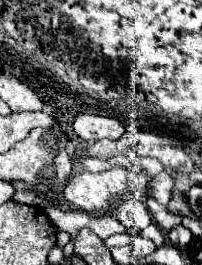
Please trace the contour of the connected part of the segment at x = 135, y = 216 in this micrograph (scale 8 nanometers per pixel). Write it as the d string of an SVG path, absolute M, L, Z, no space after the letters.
M126 199L114 205L114 217L126 227L138 227L138 229L146 229L152 223L152 215L146 207L144 201L140 199Z

